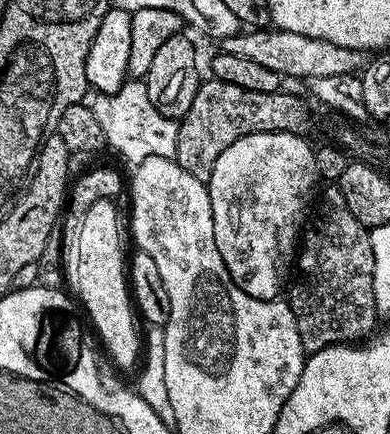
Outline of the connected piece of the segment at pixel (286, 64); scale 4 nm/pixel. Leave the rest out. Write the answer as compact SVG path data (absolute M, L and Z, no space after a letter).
M252 28L234 38L225 38L222 50L225 54L246 56L246 60L255 60L258 64L278 72L285 79L311 80L318 76L346 76L363 71L366 65L366 54L363 50L342 48L340 44L330 44L328 40L314 40L310 36L298 36L298 32L275 28Z

